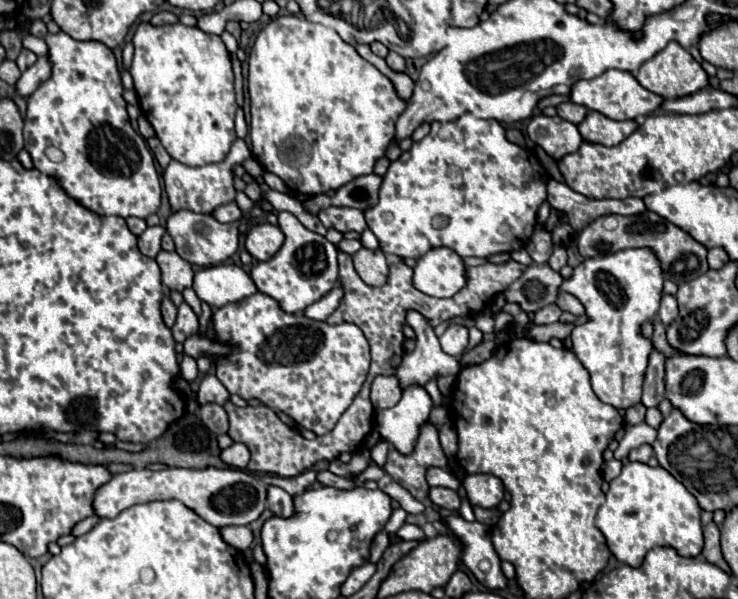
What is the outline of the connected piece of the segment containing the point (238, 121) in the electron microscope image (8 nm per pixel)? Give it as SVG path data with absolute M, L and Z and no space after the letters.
M241 107L238 108L235 115L235 132L237 137L246 137L248 133L248 124L246 124L244 111Z

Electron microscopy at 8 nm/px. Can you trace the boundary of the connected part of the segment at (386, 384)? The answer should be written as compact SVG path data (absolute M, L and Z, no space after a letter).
M376 376L372 382L372 390L370 390L370 400L374 410L380 408L392 408L402 396L402 388L398 378L392 376Z

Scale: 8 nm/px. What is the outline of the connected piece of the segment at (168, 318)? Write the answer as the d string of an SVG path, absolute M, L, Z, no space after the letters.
M168 292L162 298L162 316L164 316L164 324L166 326L172 326L174 320L176 320L176 304L170 300Z

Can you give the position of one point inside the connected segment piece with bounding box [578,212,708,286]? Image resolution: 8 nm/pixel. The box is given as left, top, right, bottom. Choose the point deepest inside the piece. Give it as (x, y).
(669, 242)

